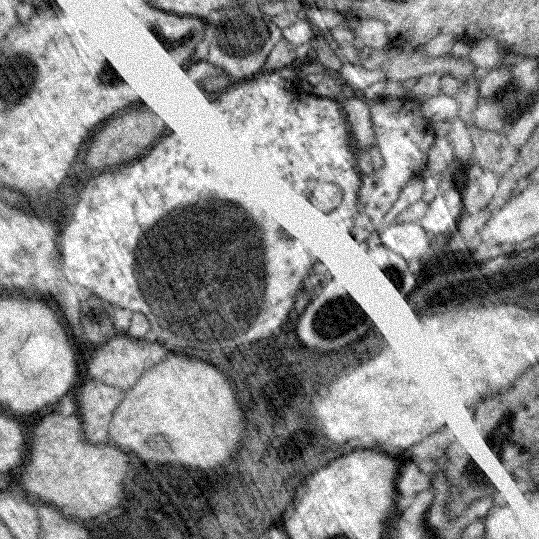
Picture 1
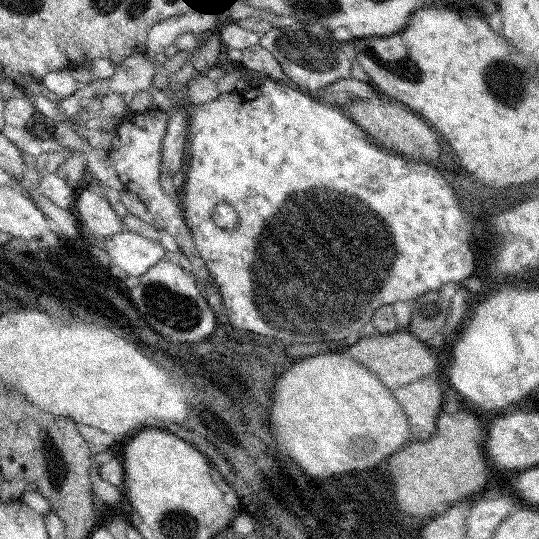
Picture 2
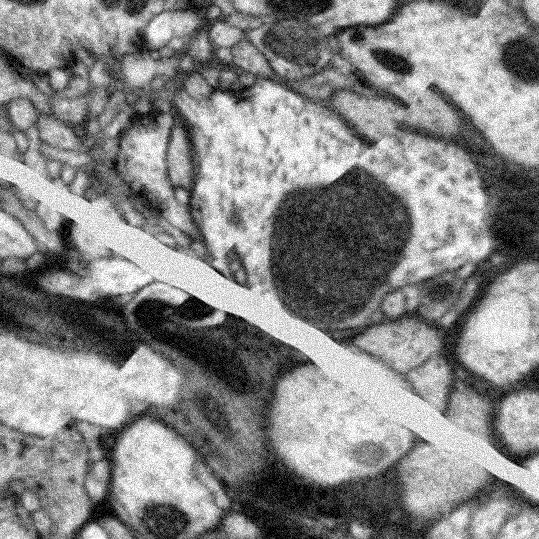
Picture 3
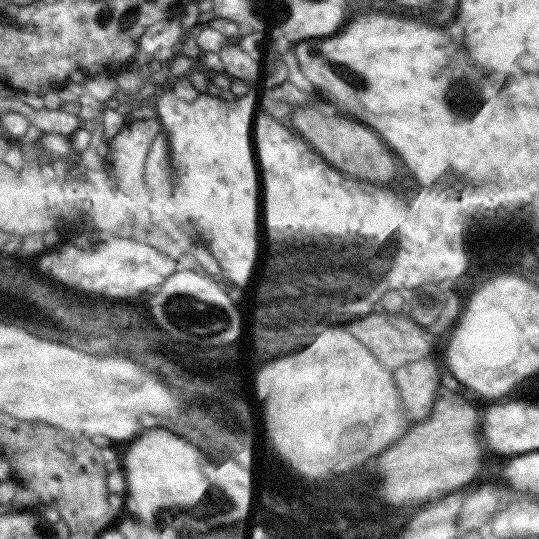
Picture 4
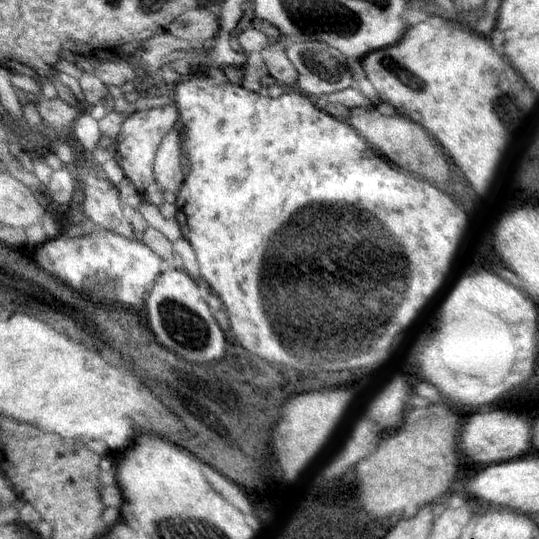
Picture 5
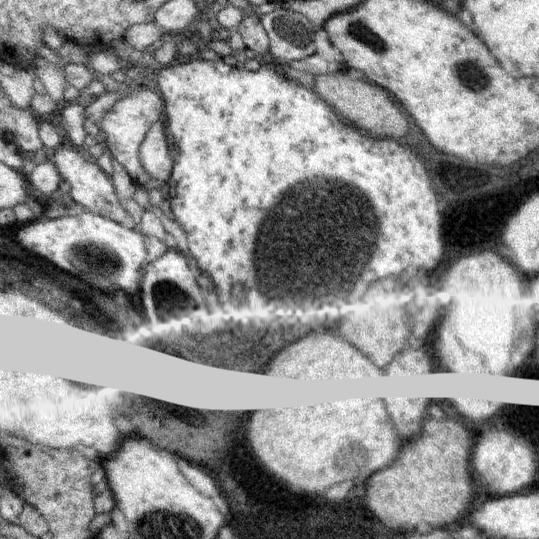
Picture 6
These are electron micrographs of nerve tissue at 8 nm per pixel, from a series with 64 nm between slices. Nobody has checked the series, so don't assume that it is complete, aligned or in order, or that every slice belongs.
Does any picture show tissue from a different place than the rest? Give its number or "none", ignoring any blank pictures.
none

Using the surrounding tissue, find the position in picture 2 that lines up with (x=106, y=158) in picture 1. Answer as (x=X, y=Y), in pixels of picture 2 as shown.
(x=424, y=148)

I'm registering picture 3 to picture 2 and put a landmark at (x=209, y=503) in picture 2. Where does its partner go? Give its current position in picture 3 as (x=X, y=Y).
(x=199, y=504)

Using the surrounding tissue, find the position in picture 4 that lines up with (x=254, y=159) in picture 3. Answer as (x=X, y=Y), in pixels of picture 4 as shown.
(x=245, y=175)

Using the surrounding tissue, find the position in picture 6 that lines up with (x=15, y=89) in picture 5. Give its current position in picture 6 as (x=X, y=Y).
(x=6, y=80)

